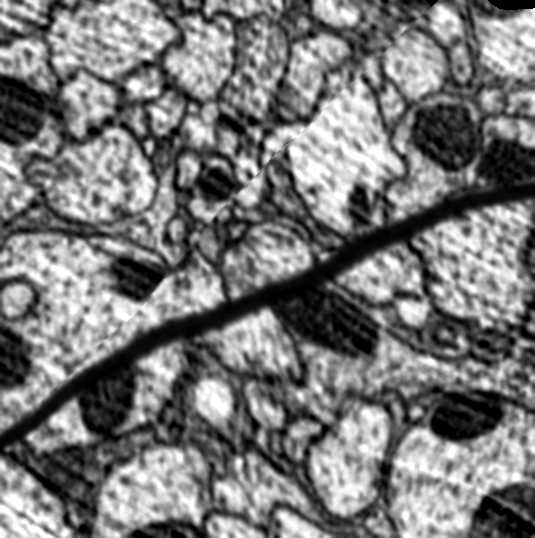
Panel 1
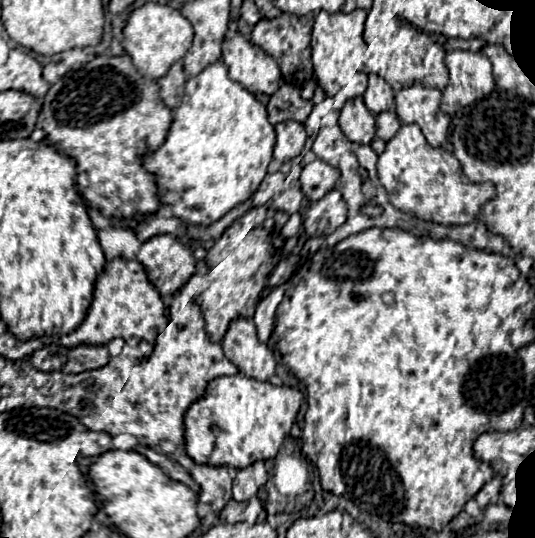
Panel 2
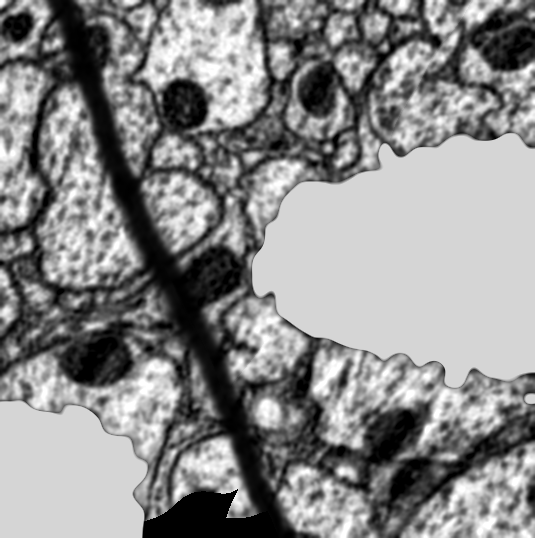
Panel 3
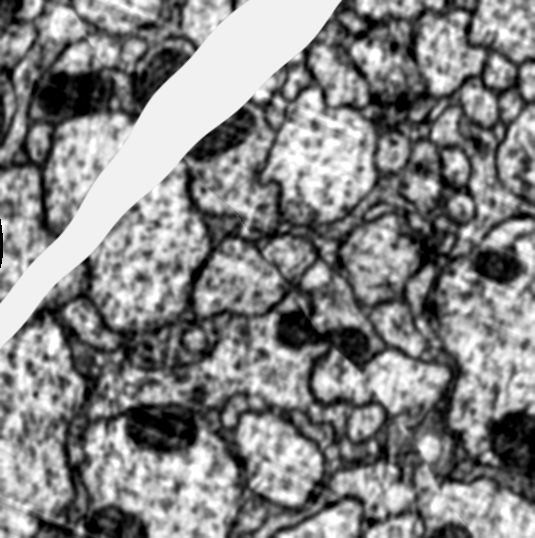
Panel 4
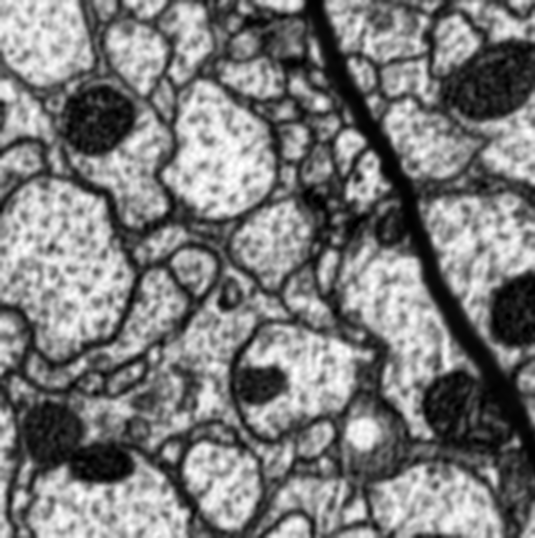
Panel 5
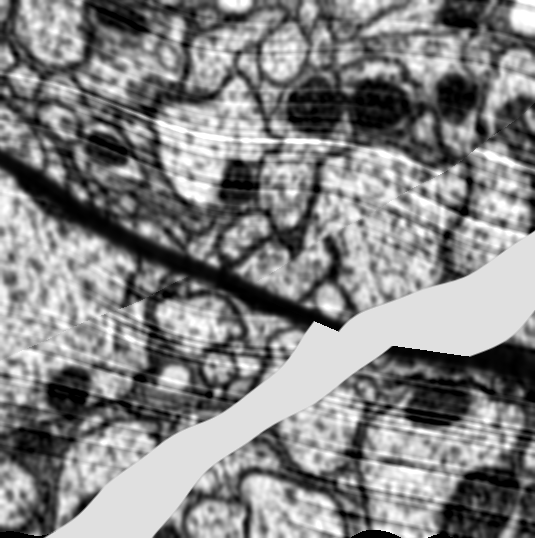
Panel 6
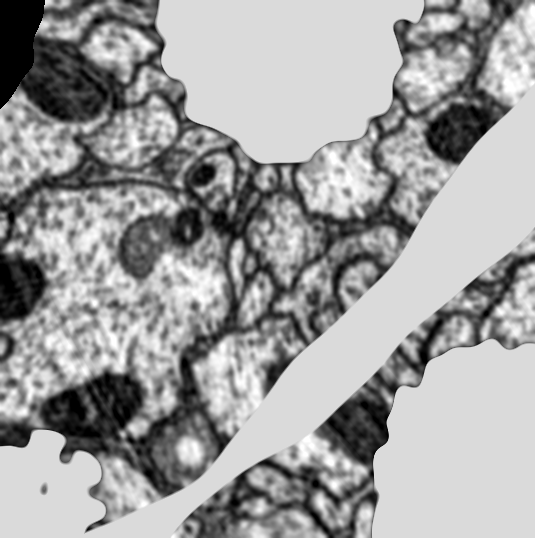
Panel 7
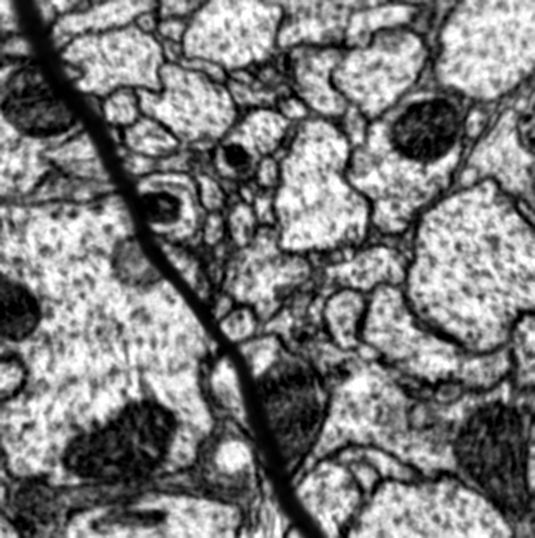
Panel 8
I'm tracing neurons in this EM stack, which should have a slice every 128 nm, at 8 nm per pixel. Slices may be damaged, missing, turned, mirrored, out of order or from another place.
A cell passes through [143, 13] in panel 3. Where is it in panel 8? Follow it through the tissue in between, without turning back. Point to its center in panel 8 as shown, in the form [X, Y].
[353, 124]

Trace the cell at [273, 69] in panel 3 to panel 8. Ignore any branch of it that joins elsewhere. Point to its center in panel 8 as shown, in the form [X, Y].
[269, 175]

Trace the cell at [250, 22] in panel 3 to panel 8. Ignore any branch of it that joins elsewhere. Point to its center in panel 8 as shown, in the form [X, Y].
[319, 209]

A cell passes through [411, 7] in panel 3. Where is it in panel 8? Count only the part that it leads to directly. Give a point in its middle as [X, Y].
[122, 109]

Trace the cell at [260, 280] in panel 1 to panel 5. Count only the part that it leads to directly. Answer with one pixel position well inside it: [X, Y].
[265, 245]

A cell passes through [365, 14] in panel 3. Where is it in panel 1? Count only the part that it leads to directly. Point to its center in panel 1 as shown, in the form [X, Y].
[168, 115]

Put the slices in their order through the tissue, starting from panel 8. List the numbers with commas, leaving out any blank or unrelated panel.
8, 7, 5, 2, 4, 1, 6, 3

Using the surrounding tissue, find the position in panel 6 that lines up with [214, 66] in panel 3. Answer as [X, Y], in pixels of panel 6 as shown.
[200, 143]

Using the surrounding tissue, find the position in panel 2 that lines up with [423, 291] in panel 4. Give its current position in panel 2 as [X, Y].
[280, 304]

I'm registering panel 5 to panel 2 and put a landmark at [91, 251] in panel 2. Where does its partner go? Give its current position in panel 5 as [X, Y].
[131, 269]

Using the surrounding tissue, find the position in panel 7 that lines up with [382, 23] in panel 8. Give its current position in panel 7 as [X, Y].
[452, 28]

